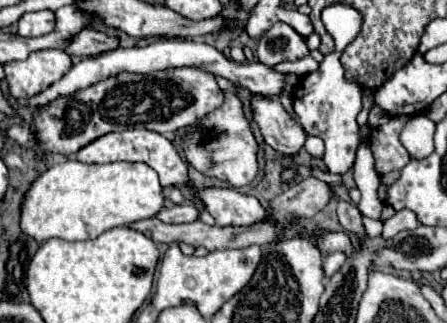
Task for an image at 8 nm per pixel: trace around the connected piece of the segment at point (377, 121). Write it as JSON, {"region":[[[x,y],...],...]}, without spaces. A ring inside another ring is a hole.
{"region":[[[373,104],[373,108],[369,110],[369,118],[367,118],[367,124],[371,126],[371,128],[377,128],[377,126],[381,126],[383,122],[387,122],[391,116],[389,114],[383,114],[383,110],[379,110],[379,106],[377,104]]]}

